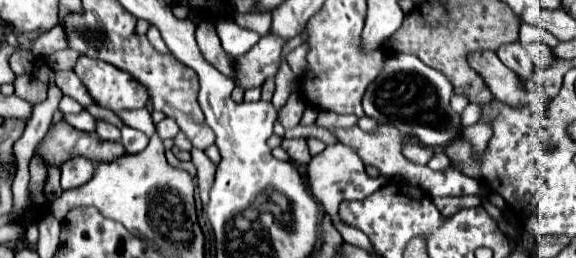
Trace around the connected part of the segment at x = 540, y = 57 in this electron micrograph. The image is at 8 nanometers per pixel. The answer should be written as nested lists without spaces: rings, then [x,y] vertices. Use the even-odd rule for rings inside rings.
[[[541,41],[529,43],[529,45],[525,45],[525,49],[527,49],[527,53],[529,53],[529,57],[531,57],[531,61],[535,65],[539,65],[539,67],[547,67],[549,65],[551,47],[547,43],[541,43]]]

